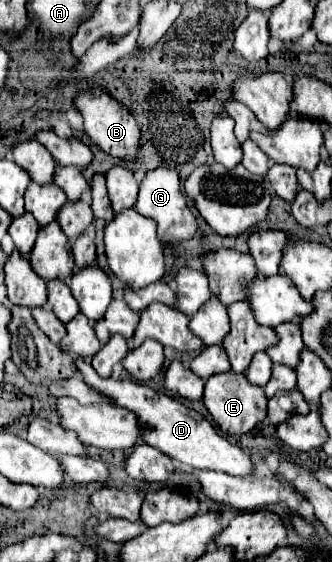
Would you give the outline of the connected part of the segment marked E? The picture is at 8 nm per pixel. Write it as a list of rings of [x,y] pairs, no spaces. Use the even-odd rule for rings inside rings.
[[[231,371],[209,377],[209,381],[205,383],[203,403],[205,403],[207,411],[213,415],[219,429],[223,433],[229,433],[229,435],[249,433],[259,421],[263,421],[267,417],[265,391],[261,387],[249,383],[245,375],[237,375],[237,373],[231,373]]]

